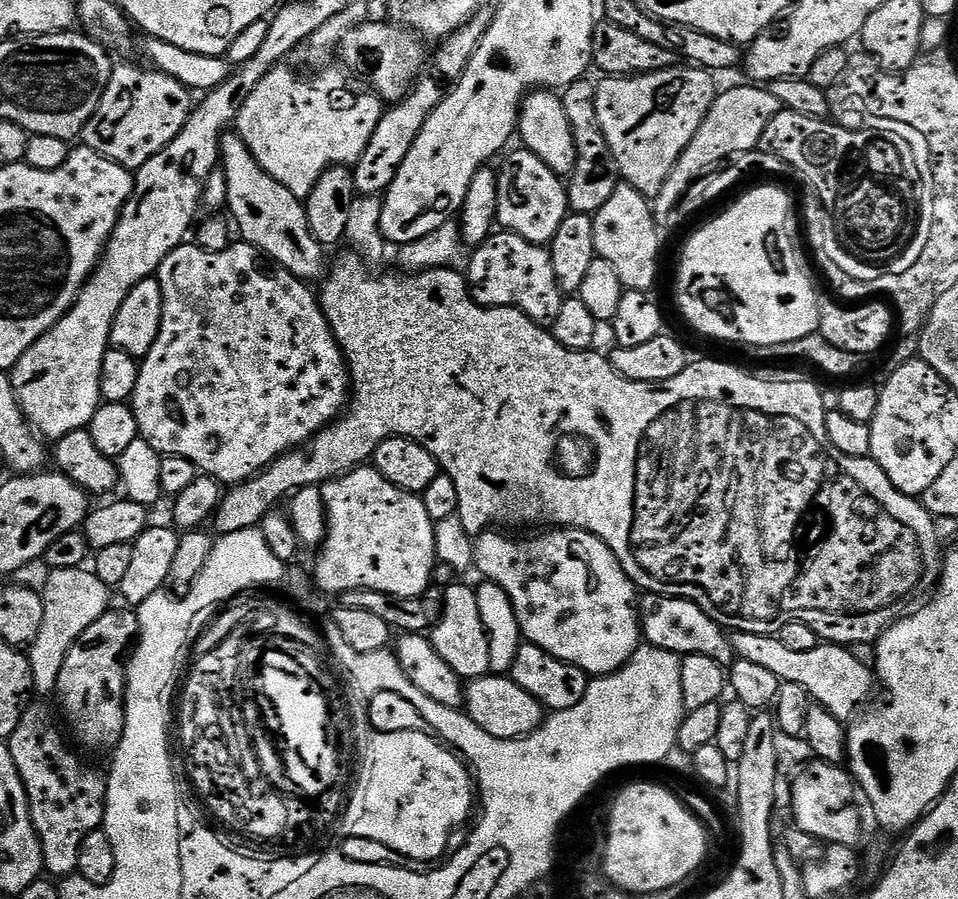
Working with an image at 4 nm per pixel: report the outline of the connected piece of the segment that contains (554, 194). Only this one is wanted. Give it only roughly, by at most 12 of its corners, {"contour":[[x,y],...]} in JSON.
{"contour":[[527,150],[499,165],[496,218],[552,243],[570,211],[565,181]]}

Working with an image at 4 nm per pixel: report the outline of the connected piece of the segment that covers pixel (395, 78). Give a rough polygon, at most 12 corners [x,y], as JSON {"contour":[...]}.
{"contour":[[395,23],[345,32],[338,60],[381,100],[412,89],[425,41]]}

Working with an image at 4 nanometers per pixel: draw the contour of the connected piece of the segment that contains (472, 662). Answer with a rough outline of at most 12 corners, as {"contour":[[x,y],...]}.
{"contour":[[475,587],[443,589],[434,650],[467,682],[490,673]]}

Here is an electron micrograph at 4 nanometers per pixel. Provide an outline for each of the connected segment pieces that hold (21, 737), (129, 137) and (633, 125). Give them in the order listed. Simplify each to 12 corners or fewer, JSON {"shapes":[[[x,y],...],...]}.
{"shapes":[[[29,703],[6,743],[44,872],[76,872],[104,823],[105,773]],[[117,63],[82,140],[129,170],[186,126],[194,96]],[[711,71],[596,84],[623,183],[649,198],[718,95]]]}

